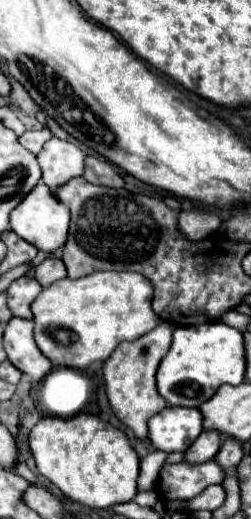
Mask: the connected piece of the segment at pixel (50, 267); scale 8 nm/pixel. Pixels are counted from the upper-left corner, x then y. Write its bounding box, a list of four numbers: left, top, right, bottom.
[35,256,67,288]

